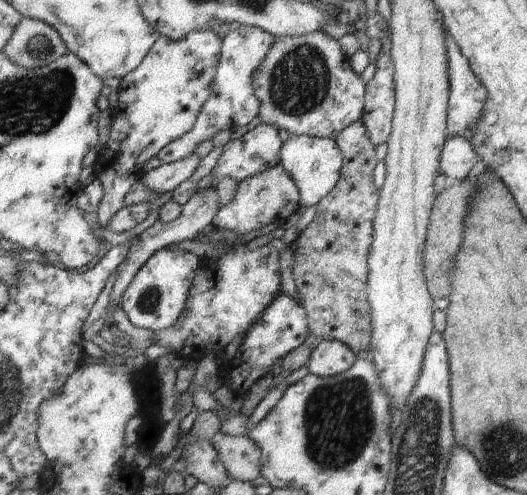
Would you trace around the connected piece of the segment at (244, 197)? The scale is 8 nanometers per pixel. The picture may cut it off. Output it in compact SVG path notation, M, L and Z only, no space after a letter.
M282 163L237 184L233 199L221 207L214 219L213 224L218 230L234 231L237 235L248 234L276 220L285 221L283 219L298 210L302 203L300 189Z

